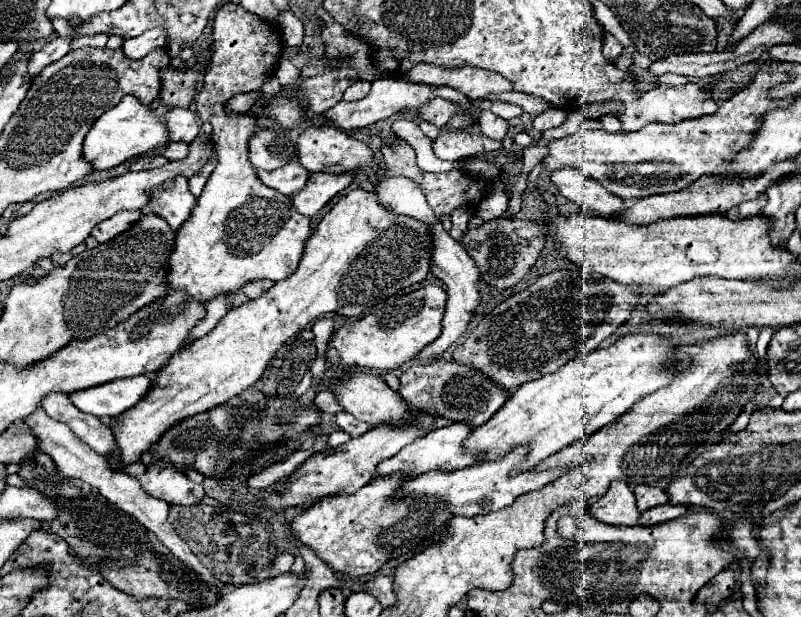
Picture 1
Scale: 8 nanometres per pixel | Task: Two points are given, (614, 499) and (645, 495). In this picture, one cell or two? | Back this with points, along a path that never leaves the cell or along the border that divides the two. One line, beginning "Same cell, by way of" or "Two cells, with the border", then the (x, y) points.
Two cells, with the border (632, 485), (636, 505), (641, 512)

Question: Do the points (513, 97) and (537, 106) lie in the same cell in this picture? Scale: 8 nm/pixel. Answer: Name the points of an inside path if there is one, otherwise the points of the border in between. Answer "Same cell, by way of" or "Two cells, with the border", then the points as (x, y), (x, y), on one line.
Same cell, by way of (525, 101)

